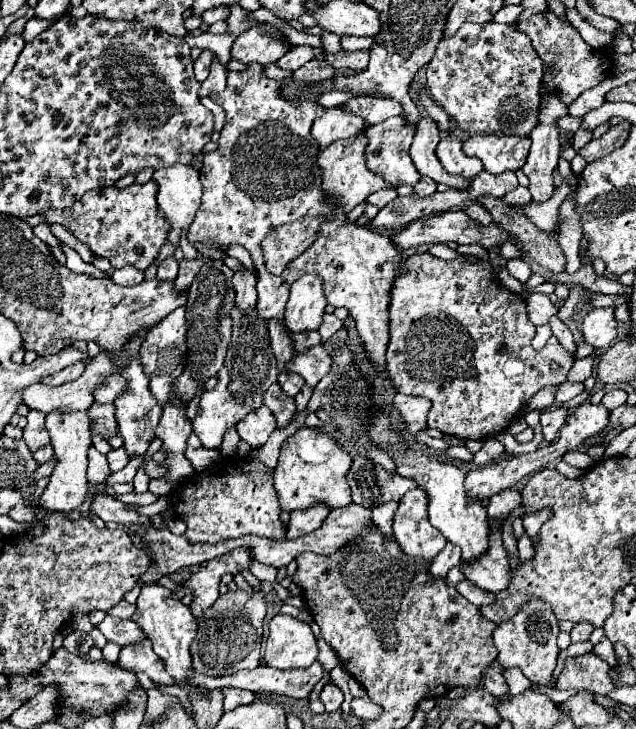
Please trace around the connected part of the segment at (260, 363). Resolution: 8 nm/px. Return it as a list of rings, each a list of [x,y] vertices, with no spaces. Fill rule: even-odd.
[[[234,307],[230,319],[232,319],[232,341],[226,353],[226,365],[222,365],[222,369],[218,371],[216,387],[202,393],[200,399],[202,413],[192,421],[192,431],[200,437],[206,449],[220,447],[226,429],[234,427],[254,407],[260,407],[264,391],[272,383],[276,383],[278,377],[276,357],[270,349],[270,339],[266,331],[268,321],[262,321],[258,317],[256,307],[250,309],[250,313],[242,313],[238,307]]]

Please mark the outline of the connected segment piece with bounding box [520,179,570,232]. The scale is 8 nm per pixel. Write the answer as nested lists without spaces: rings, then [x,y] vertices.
[[[563,179],[562,184],[556,187],[554,195],[548,201],[540,204],[532,202],[520,206],[523,207],[525,214],[539,230],[550,232],[557,221],[559,207],[569,191],[570,184],[566,179]]]

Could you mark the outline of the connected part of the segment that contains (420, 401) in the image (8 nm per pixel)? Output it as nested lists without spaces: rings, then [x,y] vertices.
[[[402,393],[394,397],[394,409],[402,415],[412,435],[426,429],[426,415],[430,407],[432,403],[424,397],[412,397],[412,395],[402,395]]]

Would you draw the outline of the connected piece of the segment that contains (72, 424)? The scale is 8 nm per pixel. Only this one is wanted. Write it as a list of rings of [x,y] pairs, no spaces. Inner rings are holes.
[[[72,411],[72,413],[48,413],[46,415],[46,429],[52,437],[52,447],[58,457],[54,473],[50,475],[50,483],[40,497],[40,507],[46,511],[68,513],[78,509],[86,501],[88,481],[86,481],[86,467],[88,467],[88,449],[92,445],[90,437],[90,419],[86,411]]]

